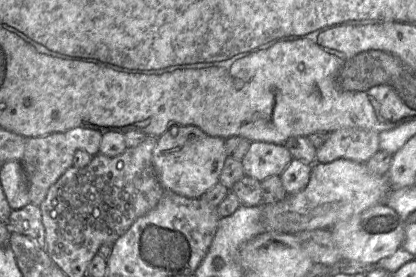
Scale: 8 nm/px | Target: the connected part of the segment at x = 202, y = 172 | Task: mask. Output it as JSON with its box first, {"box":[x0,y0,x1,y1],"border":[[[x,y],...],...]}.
{"box":[152,125,226,199],"border":[[[193,125],[171,126],[157,138],[152,152],[153,168],[164,190],[189,199],[200,198],[219,182],[226,158],[225,139],[209,136]]]}

